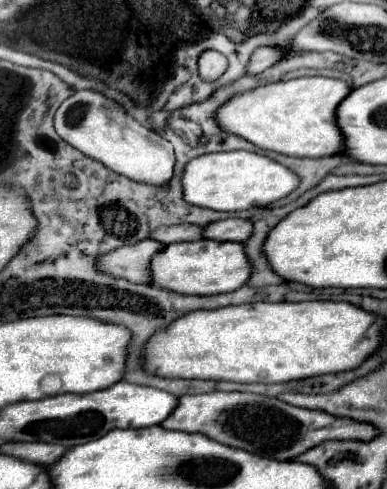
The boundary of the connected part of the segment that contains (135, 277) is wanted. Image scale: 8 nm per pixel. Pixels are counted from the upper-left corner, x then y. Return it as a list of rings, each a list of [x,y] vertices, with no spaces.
[[[144,239],[134,245],[120,247],[104,257],[100,257],[100,267],[114,277],[124,277],[132,283],[152,283],[150,261],[156,253],[160,253],[164,245],[152,239]]]

